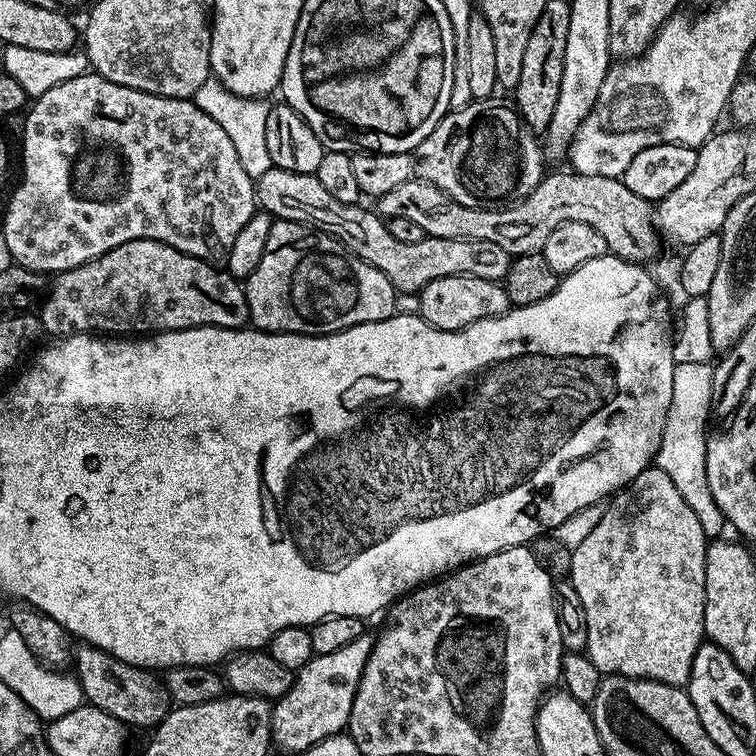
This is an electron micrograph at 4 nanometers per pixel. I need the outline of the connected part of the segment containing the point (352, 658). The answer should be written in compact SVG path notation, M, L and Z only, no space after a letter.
M371 635L359 636L354 638L354 642L342 646L342 650L334 650L334 654L313 656L310 662L306 662L306 666L300 668L292 689L272 704L272 744L275 747L302 754L310 746L322 742L322 738L330 738L347 729L350 706L354 706L354 694L358 690L358 682L362 678L362 670L366 666L373 643Z

